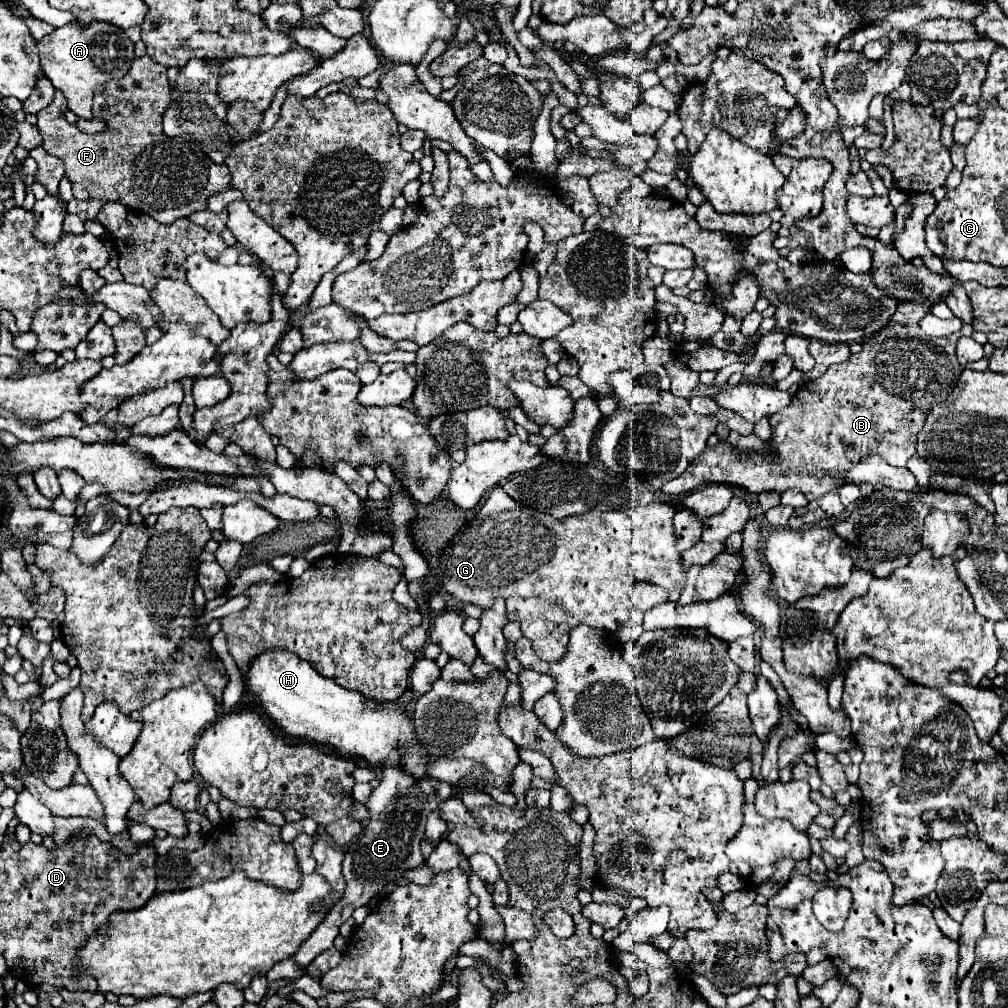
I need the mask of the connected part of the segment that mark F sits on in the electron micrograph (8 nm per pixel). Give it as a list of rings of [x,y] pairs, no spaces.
[[[139,57],[133,61],[129,73],[117,81],[109,81],[103,85],[103,91],[95,95],[93,113],[99,119],[105,119],[107,131],[99,135],[81,133],[75,125],[69,125],[65,119],[67,101],[61,91],[55,91],[53,101],[37,113],[37,127],[43,135],[43,149],[65,163],[65,175],[73,183],[73,197],[79,201],[87,199],[103,199],[103,201],[117,201],[129,209],[147,213],[155,217],[155,221],[171,225],[177,219],[189,217],[195,211],[207,209],[207,201],[211,195],[227,191],[231,187],[231,173],[225,163],[213,163],[201,149],[193,147],[187,141],[177,137],[167,137],[161,127],[161,113],[165,105],[171,101],[171,89],[167,81],[167,67],[157,65],[149,57]]]

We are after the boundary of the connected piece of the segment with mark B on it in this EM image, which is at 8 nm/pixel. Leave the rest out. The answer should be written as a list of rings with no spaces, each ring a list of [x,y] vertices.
[[[901,301],[897,305],[895,315],[887,321],[883,329],[879,329],[875,335],[871,335],[865,343],[861,353],[849,355],[845,363],[831,365],[819,379],[805,383],[795,395],[791,405],[777,411],[771,417],[773,425],[773,437],[771,443],[779,451],[781,459],[765,459],[761,457],[761,463],[755,463],[755,455],[739,453],[731,445],[717,443],[715,447],[707,447],[701,457],[689,467],[689,471],[669,483],[663,485],[663,493],[667,495],[681,495],[695,485],[701,483],[727,483],[735,487],[743,487],[749,493],[763,493],[763,491],[777,491],[783,493],[791,487],[801,489],[807,501],[813,501],[829,491],[837,491],[845,485],[845,479],[865,455],[877,453],[885,457],[891,465],[907,465],[909,457],[917,453],[917,435],[925,427],[925,419],[931,413],[935,405],[941,405],[947,401],[947,397],[953,393],[957,379],[961,375],[961,365],[955,355],[955,343],[961,337],[949,335],[945,339],[933,339],[921,333],[919,321],[929,313],[927,301]]]

